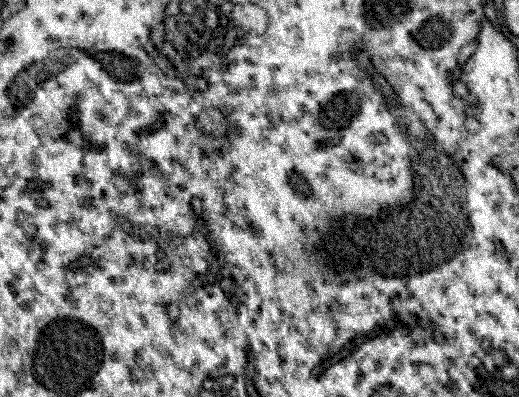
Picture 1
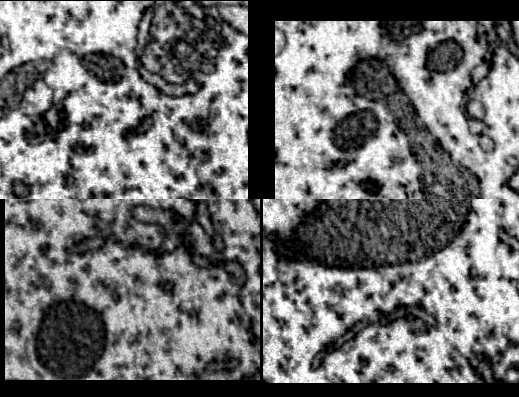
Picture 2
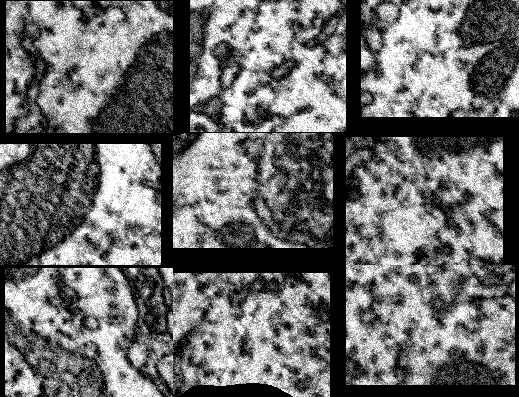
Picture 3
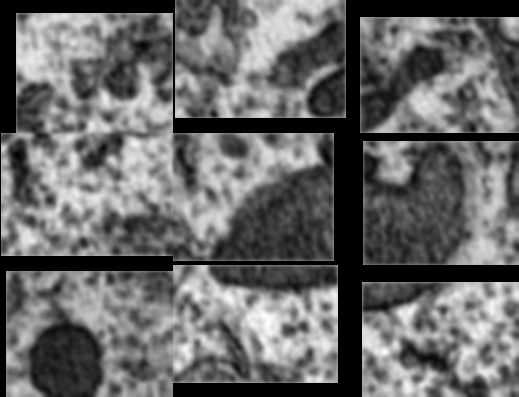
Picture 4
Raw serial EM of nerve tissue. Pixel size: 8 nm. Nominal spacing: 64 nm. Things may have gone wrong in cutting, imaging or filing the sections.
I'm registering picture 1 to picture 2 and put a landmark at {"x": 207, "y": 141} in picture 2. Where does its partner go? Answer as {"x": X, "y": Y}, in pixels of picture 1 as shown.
{"x": 219, "y": 140}

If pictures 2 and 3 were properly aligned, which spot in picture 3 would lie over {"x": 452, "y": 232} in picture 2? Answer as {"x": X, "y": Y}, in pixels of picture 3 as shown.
{"x": 96, "y": 196}

